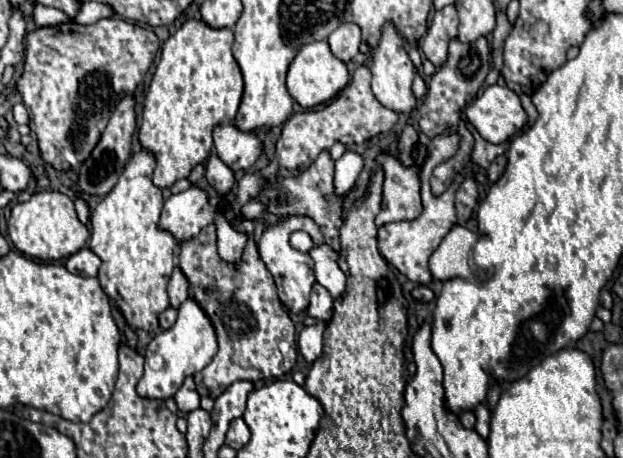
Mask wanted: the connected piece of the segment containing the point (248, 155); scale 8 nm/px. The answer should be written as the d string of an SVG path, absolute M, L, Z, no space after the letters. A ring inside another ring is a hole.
M233 123L217 125L213 131L215 153L231 169L249 169L263 153L263 141L257 131L241 131Z

